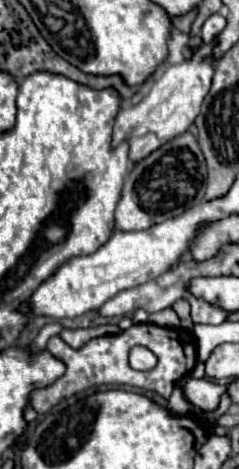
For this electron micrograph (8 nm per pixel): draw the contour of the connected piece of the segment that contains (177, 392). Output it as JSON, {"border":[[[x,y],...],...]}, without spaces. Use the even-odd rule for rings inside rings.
{"border":[[[177,386],[177,388],[173,390],[173,394],[171,394],[169,402],[167,402],[167,410],[169,410],[171,414],[175,414],[175,416],[185,416],[185,414],[189,412],[189,408],[191,408],[191,404],[183,398],[181,388]]]}

